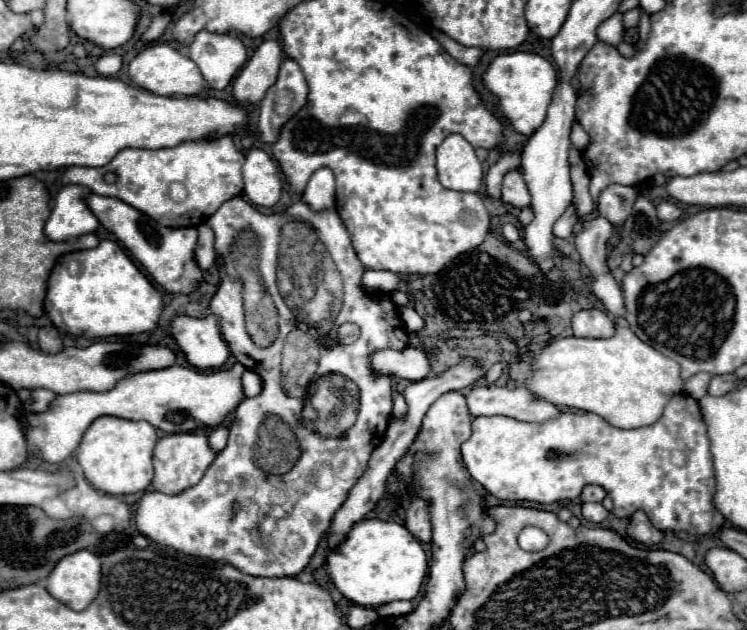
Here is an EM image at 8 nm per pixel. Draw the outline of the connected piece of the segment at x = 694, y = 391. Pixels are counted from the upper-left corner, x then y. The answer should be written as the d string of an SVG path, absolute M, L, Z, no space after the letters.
M700 372L700 374L692 376L690 380L684 382L684 392L690 394L692 398L700 400L700 398L706 394L706 384L710 382L710 378L712 378L712 376L710 376L708 372Z

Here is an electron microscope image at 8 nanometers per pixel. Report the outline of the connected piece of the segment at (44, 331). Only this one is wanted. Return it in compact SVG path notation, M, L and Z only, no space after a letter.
M54 326L40 328L38 344L40 344L42 352L60 352L62 350L62 340L60 340L60 334Z

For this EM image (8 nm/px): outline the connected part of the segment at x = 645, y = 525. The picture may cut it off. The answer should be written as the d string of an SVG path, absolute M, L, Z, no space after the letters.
M634 514L630 518L630 524L628 524L628 530L626 532L628 532L628 536L634 542L640 542L644 546L656 546L656 544L660 544L664 540L664 532L658 530L658 528L654 528L650 524L650 520L644 518L644 514L642 516L636 516Z

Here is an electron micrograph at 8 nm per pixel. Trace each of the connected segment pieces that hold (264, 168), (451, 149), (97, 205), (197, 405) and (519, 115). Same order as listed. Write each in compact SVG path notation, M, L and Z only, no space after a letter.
M252 148L246 154L246 162L242 166L244 178L244 194L248 200L262 208L272 208L282 194L282 180L272 158L260 150Z
M450 134L436 150L438 178L444 188L458 192L480 192L482 188L482 164L472 144L460 136Z
M92 194L90 210L100 220L100 224L110 230L128 250L130 254L146 266L148 274L154 278L158 286L162 286L170 294L190 294L194 292L200 282L204 280L206 272L198 266L194 252L196 252L196 228L168 228L158 224L156 220L148 218L140 210L128 206L126 202L118 198L104 198L98 194Z
M174 364L170 368L128 374L106 392L74 392L56 396L46 412L24 414L20 418L24 424L28 456L38 458L46 464L64 462L78 448L86 428L100 416L146 420L166 434L190 432L196 428L214 428L222 424L224 418L242 400L242 372L242 364L234 364L230 370L214 370L204 374L194 368L182 368Z
M510 52L496 56L488 64L488 68L482 74L482 84L488 92L496 96L496 108L510 122L510 126L516 132L530 136L534 130L540 128L540 124L546 118L552 92L558 84L558 74L546 58L534 52Z

